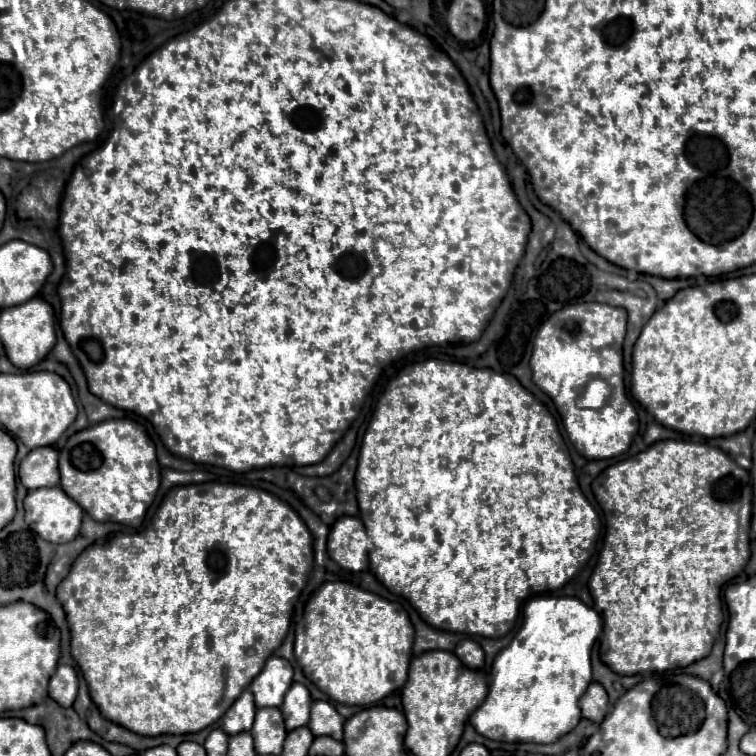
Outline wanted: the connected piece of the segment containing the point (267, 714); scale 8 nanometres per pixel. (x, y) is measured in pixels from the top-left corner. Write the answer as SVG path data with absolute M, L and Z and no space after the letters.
M276 707L258 709L256 723L250 733L254 737L254 747L260 755L280 755L286 737L284 717L280 715L280 709Z

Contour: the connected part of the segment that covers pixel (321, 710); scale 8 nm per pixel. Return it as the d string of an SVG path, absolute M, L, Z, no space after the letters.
M314 701L312 703L312 713L310 713L310 731L320 737L320 735L330 735L334 739L342 739L342 725L344 719L340 713L334 709L332 703L328 701Z

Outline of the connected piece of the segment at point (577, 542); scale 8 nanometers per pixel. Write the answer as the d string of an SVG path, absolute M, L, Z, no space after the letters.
M428 359L422 363L408 365L386 387L362 439L356 469L356 491L358 491L360 519L364 521L366 533L370 531L368 537L372 539L372 551L370 551L372 573L392 593L406 597L428 625L452 633L482 635L492 639L504 637L512 629L522 603L530 595L558 591L564 583L568 583L590 559L598 539L600 519L578 487L574 465L570 461L568 449L550 411L540 401L536 401L536 397L530 391L526 391L514 375L496 373L492 369L476 369L454 361Z

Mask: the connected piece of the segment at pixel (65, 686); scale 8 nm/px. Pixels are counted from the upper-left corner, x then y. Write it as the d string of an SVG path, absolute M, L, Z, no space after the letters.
M58 665L56 673L50 679L50 697L62 705L62 707L72 707L76 693L78 693L78 675L70 665Z

